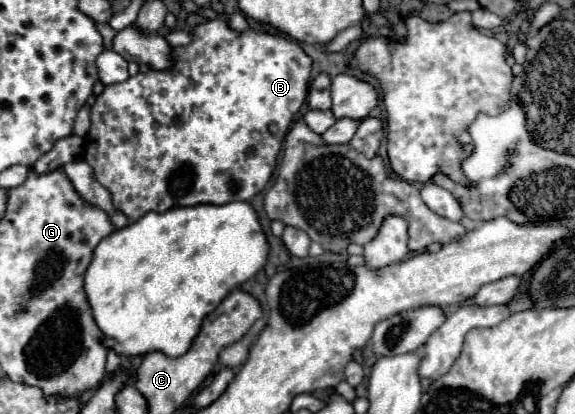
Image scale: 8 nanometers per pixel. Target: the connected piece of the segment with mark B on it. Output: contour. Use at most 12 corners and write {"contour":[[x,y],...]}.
{"contour":[[195,25],[91,107],[137,221],[249,201],[301,109],[297,41]]}

